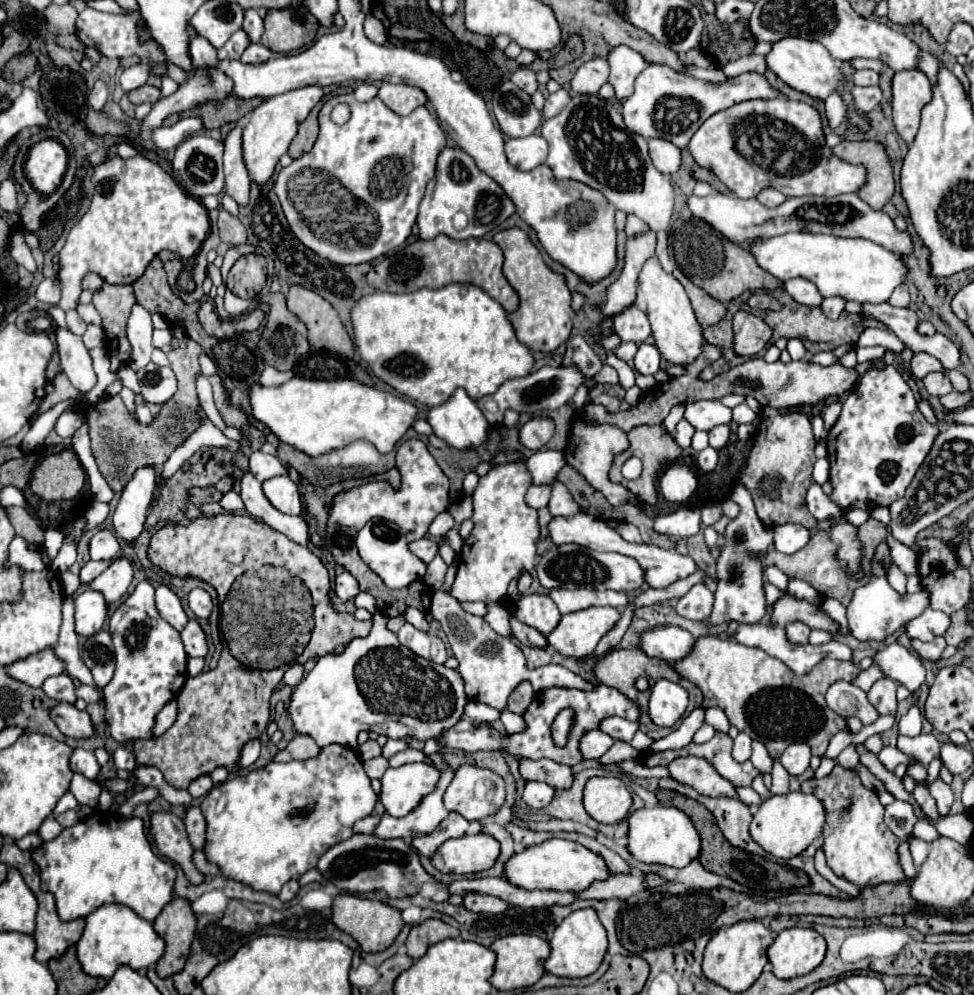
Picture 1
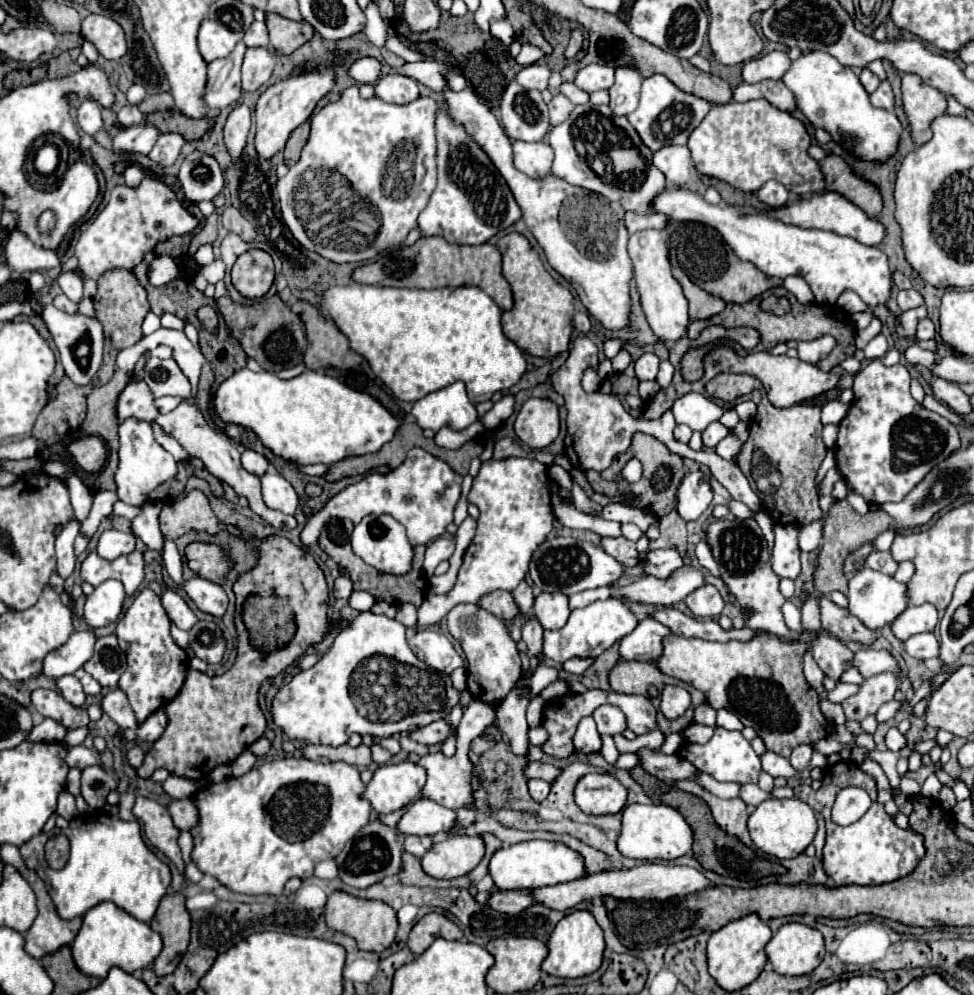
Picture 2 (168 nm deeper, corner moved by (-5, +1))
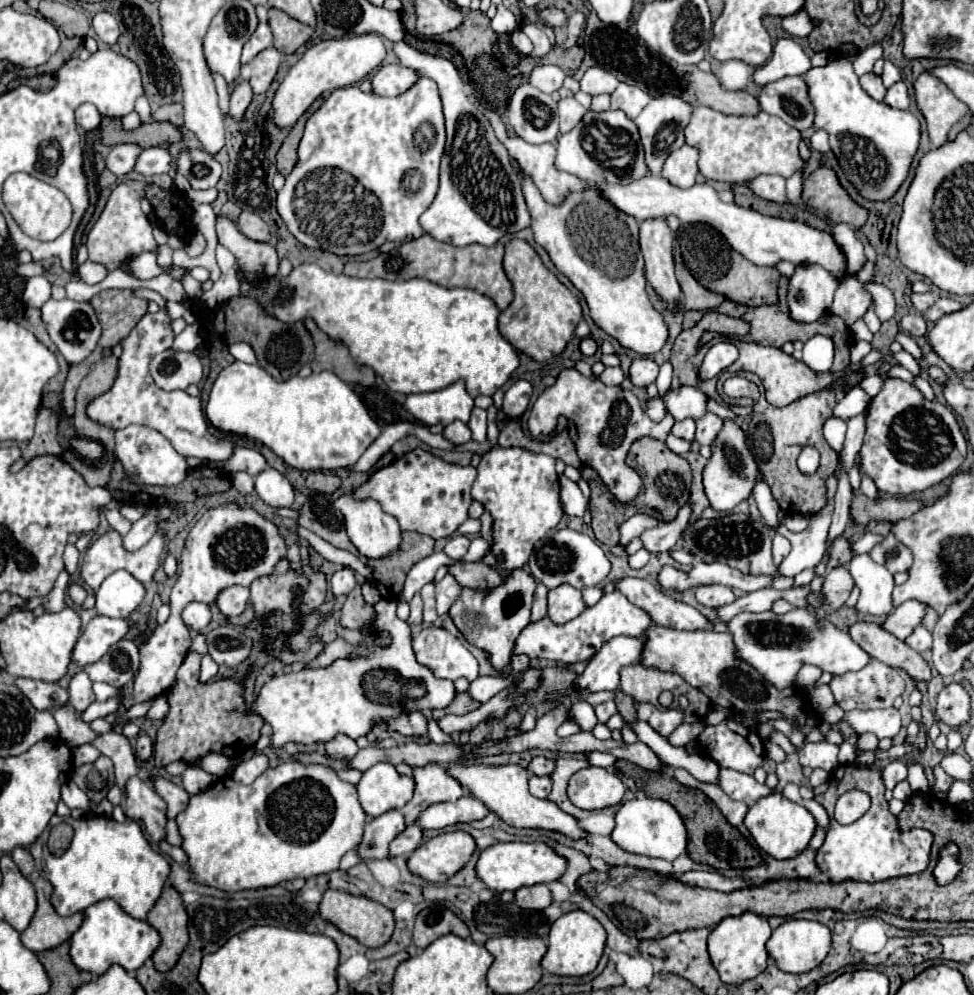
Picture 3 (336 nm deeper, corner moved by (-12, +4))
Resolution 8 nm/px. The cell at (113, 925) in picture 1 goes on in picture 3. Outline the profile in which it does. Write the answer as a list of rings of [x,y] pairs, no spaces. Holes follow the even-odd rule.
[[[103,899],[85,909],[83,923],[71,937],[69,955],[77,969],[89,971],[93,975],[103,975],[113,963],[121,965],[125,971],[137,971],[145,959],[153,955],[159,943],[161,937],[147,921],[133,919],[113,899]]]

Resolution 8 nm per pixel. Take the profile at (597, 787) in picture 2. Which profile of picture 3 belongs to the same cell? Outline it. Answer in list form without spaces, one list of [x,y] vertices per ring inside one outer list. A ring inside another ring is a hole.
[[[585,767],[569,779],[567,795],[579,809],[605,809],[621,803],[625,785],[613,771],[603,767]]]

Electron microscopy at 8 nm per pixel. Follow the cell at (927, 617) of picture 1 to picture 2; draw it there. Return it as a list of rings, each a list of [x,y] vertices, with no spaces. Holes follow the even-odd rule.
[[[930,604],[922,606],[908,606],[894,622],[892,622],[892,632],[900,640],[908,640],[914,634],[920,632],[934,632],[938,626],[938,610]]]

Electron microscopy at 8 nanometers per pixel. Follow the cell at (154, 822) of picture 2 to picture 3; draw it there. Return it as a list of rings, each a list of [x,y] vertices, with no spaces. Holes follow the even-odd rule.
[[[129,777],[125,783],[121,807],[129,819],[141,821],[145,825],[145,831],[153,841],[165,839],[165,801],[147,781]]]

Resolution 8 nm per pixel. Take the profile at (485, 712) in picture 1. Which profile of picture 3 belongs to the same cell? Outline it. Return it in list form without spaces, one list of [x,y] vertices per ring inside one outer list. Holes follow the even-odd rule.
[[[431,763],[429,767],[413,769],[413,781],[415,781],[413,799],[401,809],[407,825],[415,823],[419,813],[429,805],[441,801],[457,801],[463,795],[461,785],[455,779],[449,779],[449,775],[445,775],[445,769],[435,763]]]

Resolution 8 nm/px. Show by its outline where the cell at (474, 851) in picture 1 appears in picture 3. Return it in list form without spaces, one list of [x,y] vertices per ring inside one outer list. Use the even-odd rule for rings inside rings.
[[[449,831],[423,841],[409,857],[407,867],[431,883],[445,883],[473,855],[475,839],[465,831]]]

